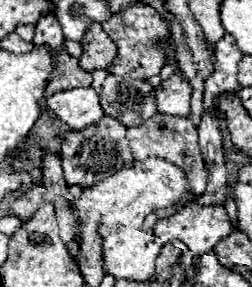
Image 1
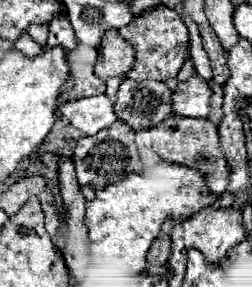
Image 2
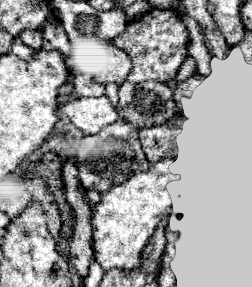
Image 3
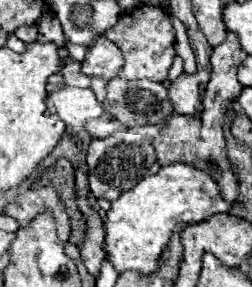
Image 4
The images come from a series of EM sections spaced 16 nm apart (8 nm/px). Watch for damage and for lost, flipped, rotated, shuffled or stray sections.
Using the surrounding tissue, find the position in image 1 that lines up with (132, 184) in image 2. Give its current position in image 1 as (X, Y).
(122, 178)

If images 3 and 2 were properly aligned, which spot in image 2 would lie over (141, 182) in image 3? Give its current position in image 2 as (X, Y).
(137, 184)

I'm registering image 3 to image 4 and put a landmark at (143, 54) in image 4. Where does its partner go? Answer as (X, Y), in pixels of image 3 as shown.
(151, 57)

